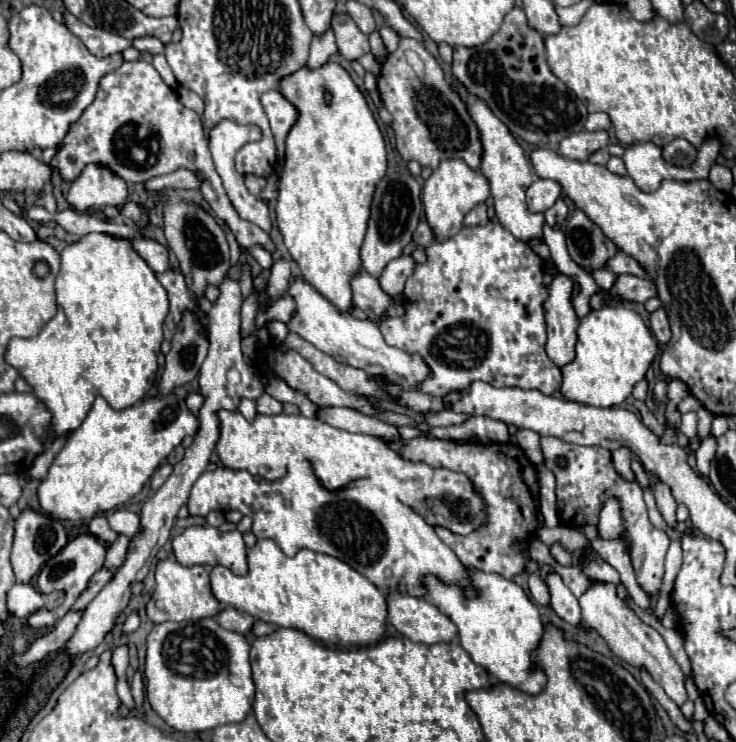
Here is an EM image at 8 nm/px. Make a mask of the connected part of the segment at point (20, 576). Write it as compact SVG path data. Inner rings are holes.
M25 507L21 515L15 519L15 541L11 551L11 565L13 565L17 583L29 583L39 573L43 563L55 557L65 545L67 545L67 531L59 519L47 517L41 511Z

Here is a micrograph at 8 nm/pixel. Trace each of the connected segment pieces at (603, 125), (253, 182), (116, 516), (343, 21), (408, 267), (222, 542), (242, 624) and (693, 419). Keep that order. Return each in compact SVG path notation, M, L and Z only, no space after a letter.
M591 113L585 123L587 131L599 131L599 129L609 129L609 127L611 127L611 121L605 113Z
M247 175L247 177L245 177L245 185L247 185L247 189L249 189L253 195L259 195L261 189L265 187L265 179L263 179L263 177L257 177L257 175Z
M119 509L119 511L113 511L109 517L107 517L109 525L113 531L121 533L121 535L127 535L127 537L135 537L135 535L141 535L143 527L141 527L141 521L139 521L139 515L137 513L131 513L127 509Z
M345 13L333 15L331 27L335 31L337 47L347 61L357 61L359 57L363 57L365 53L371 51L367 35L363 35L359 31L359 27L353 23L353 19L349 15L345 15Z
M401 257L401 259L391 261L391 263L383 269L383 273L381 273L381 277L379 277L381 289L383 289L389 297L397 297L397 295L403 291L405 281L407 281L407 277L409 277L411 271L413 271L413 265L415 265L413 257Z
M205 525L205 527L189 527L181 535L173 537L173 553L175 559L185 565L205 565L205 567L217 567L223 565L231 569L235 575L245 575L247 573L247 547L243 543L243 535L239 531L229 531L221 533L219 529Z
M223 607L223 611L217 615L217 623L223 629L235 631L235 633L249 633L253 629L255 619L243 611L237 611L235 607Z
M685 413L683 415L681 431L687 435L687 439L695 439L697 437L697 413Z

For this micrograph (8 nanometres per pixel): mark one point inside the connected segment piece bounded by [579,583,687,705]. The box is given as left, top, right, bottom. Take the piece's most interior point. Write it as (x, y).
(628, 637)

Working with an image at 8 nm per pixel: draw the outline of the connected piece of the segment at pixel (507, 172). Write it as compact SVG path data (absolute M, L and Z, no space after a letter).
M451 81L451 87L459 91L459 97L467 103L467 109L471 111L471 119L475 119L475 125L479 127L479 137L483 145L483 155L481 155L481 173L489 179L491 183L491 195L495 199L495 211L497 219L503 227L507 227L517 239L529 241L533 237L541 237L541 227L543 227L543 213L529 213L527 203L525 203L525 189L533 183L533 171L531 165L525 157L523 147L517 143L517 139L511 135L507 125L495 117L495 113L479 99L477 95L471 95L467 87L459 81Z

